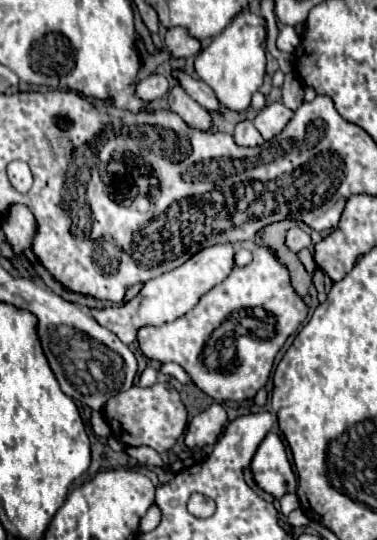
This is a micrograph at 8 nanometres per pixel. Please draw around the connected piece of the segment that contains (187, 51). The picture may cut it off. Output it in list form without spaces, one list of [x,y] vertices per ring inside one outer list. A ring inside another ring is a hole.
[[[169,28],[165,34],[165,46],[167,46],[167,52],[171,54],[171,58],[197,56],[201,50],[199,40],[189,36],[187,30],[183,30],[183,28]]]

